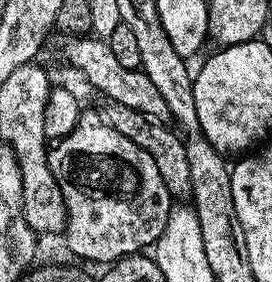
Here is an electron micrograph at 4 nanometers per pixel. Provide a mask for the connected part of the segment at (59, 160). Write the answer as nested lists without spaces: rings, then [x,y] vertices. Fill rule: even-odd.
[[[81,111],[78,126],[48,148],[48,165],[68,211],[62,239],[77,256],[77,261],[93,260],[99,266],[108,266],[124,256],[151,249],[164,233],[174,207],[174,197],[168,191],[166,182],[162,182],[162,174],[158,174],[158,166],[154,166],[154,158],[150,158],[150,154],[146,154],[146,150],[130,138],[122,138],[122,134],[106,123],[99,111]]]

